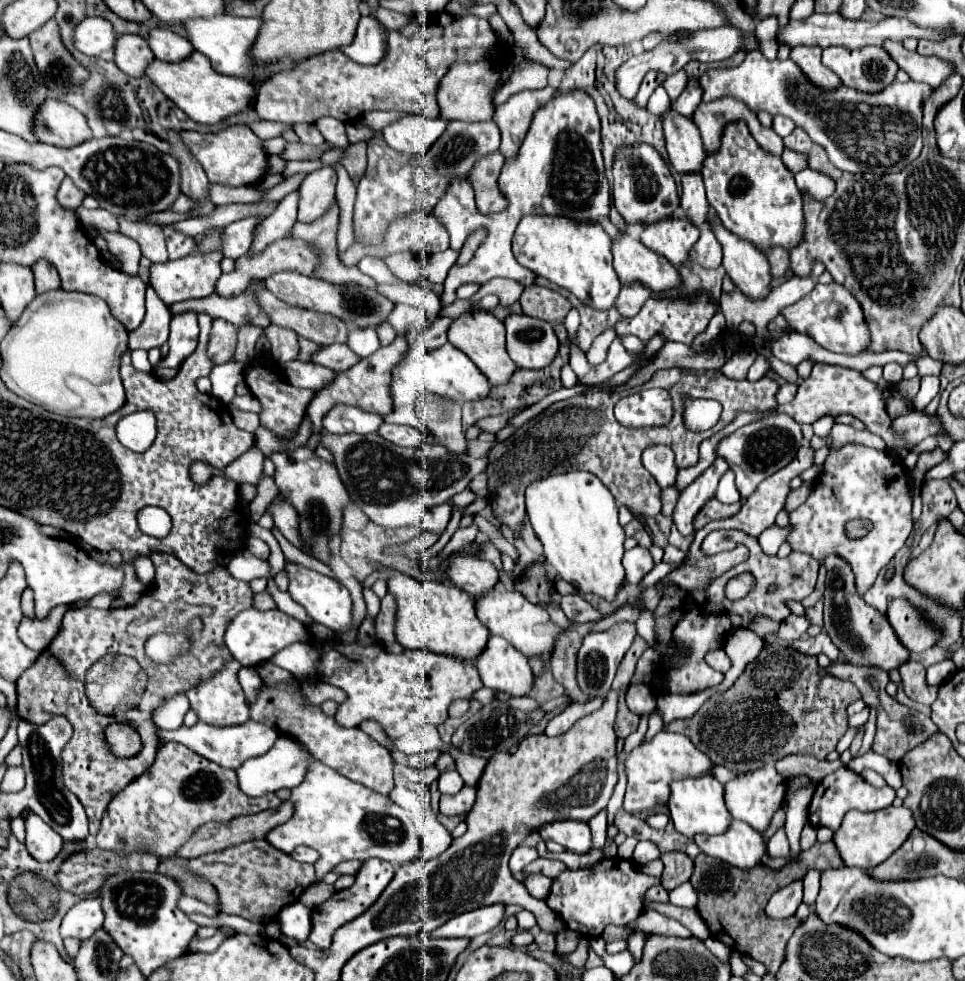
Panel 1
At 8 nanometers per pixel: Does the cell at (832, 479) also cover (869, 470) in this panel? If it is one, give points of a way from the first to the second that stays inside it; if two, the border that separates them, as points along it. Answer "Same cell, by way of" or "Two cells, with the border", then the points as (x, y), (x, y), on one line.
Same cell, by way of (860, 466)

